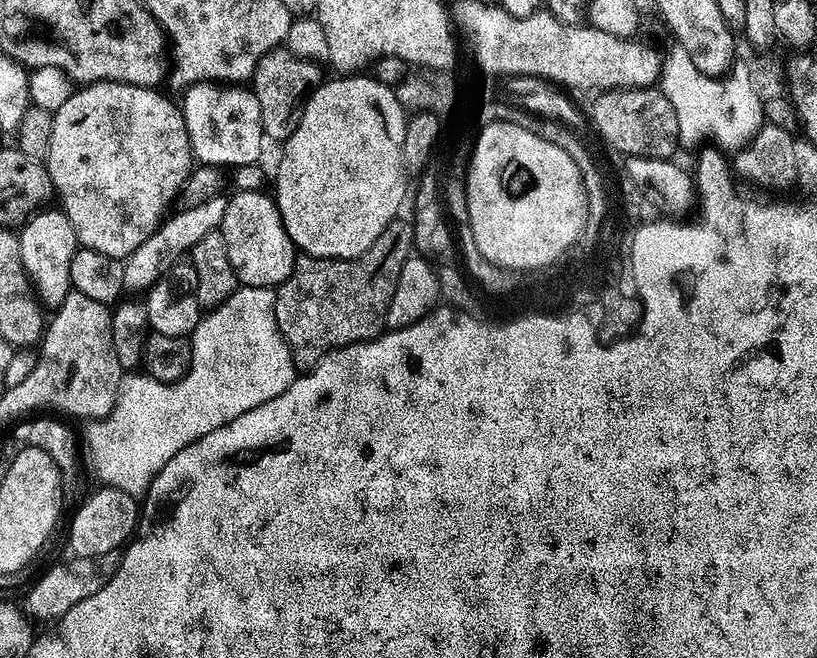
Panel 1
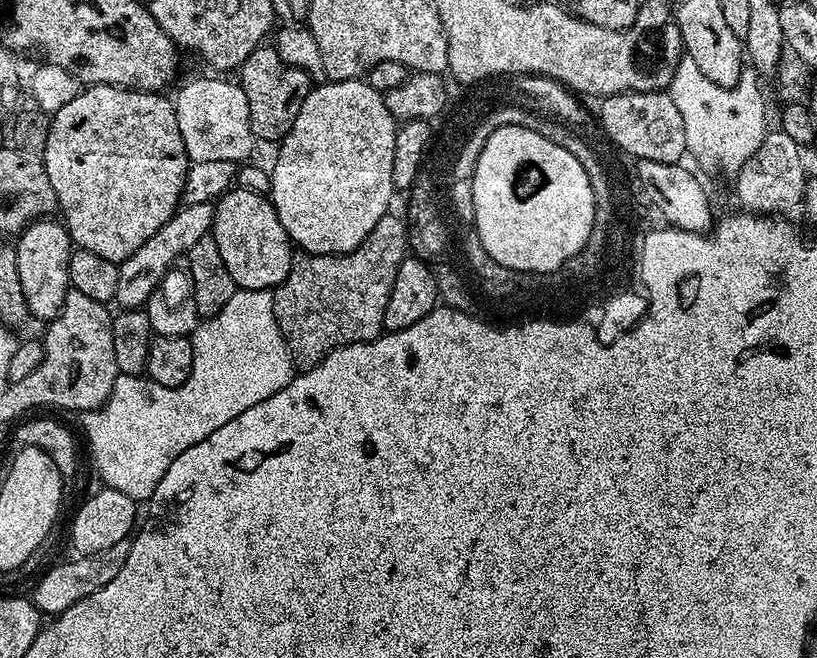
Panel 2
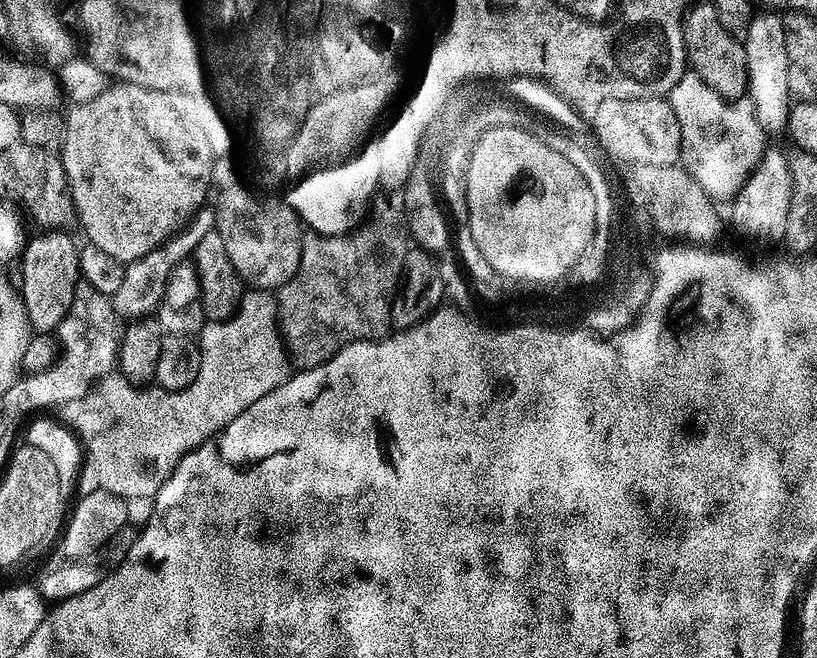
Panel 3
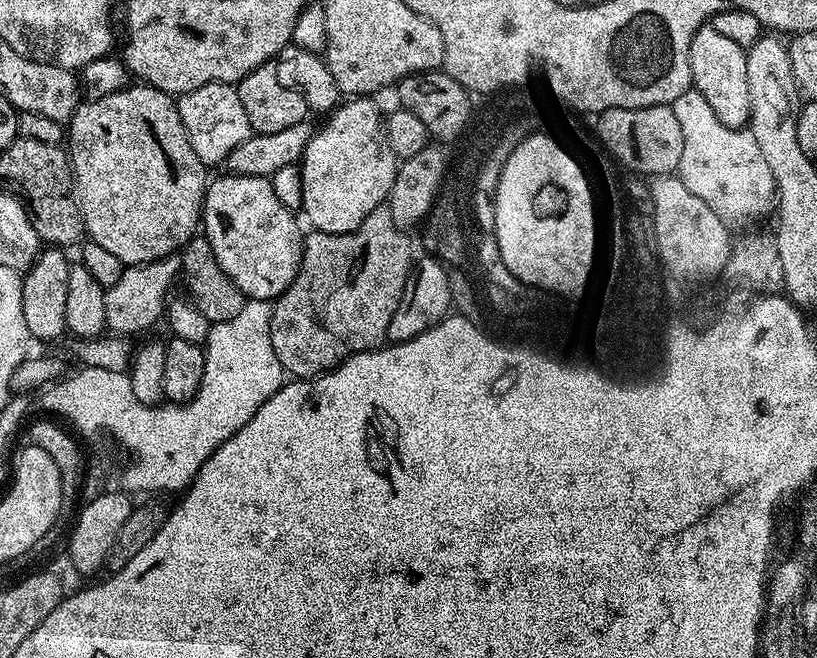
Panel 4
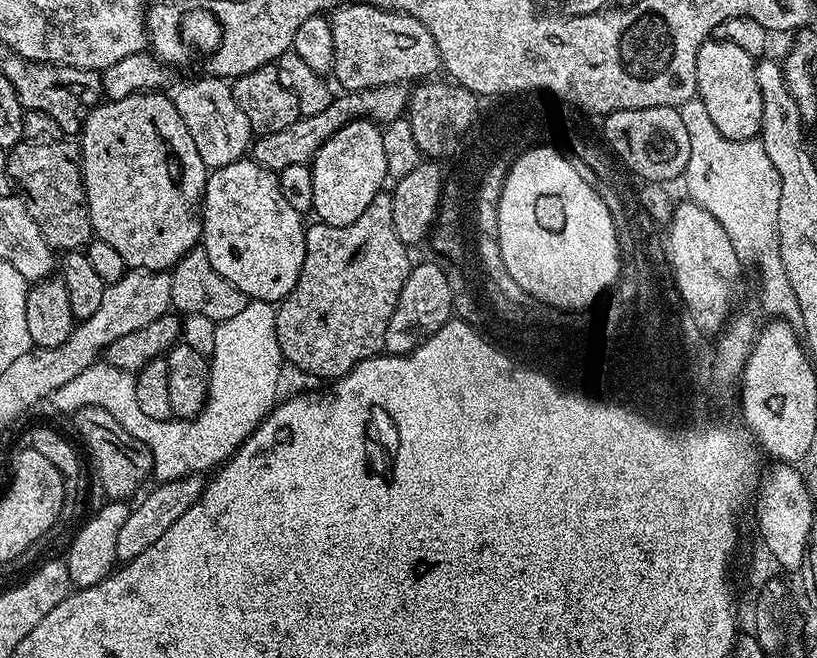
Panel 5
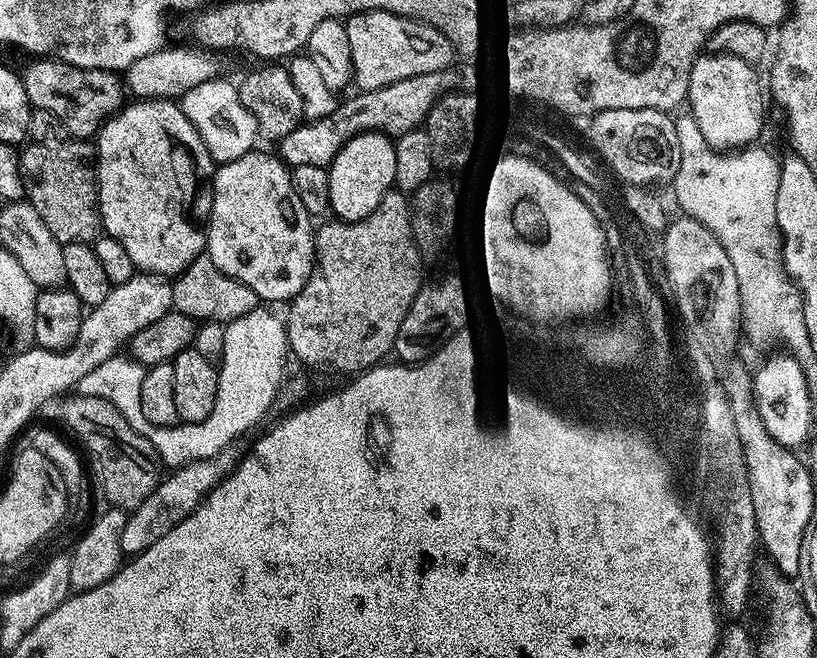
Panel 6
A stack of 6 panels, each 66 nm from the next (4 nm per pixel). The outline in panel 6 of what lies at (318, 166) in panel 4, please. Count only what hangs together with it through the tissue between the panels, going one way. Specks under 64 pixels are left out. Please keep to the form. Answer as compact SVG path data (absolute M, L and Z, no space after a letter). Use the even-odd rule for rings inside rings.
M360 132L345 142L326 168L328 208L335 219L361 220L376 209L393 185L395 152L393 141L380 132Z

